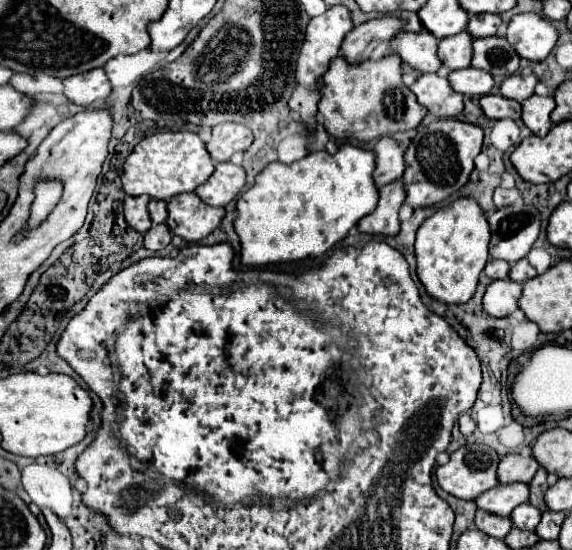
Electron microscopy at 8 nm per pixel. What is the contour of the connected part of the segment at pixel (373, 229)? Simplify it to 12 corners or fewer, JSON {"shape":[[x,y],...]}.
{"shape":[[402,180],[380,188],[372,214],[358,222],[362,234],[396,236],[404,202]]}

